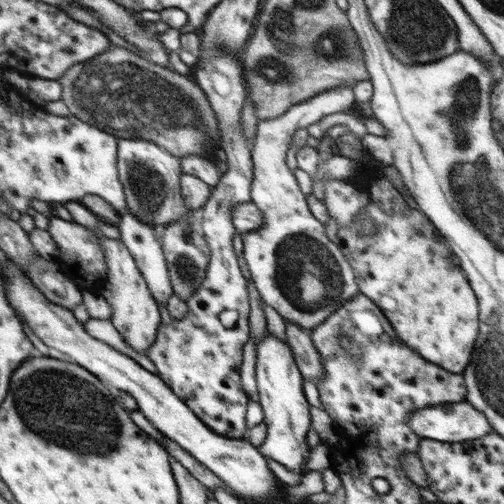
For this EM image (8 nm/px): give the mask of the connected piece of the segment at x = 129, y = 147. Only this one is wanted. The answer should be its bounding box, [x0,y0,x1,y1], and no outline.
[117,138,191,228]

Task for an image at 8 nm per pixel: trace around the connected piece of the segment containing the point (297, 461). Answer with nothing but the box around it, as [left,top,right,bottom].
[255,335,311,474]

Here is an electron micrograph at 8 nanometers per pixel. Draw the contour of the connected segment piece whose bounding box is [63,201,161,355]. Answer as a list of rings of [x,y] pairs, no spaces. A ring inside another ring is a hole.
[[[70,201],[64,203],[63,206],[71,214],[74,221],[95,232],[105,250],[108,275],[104,284],[99,288],[99,292],[106,299],[110,308],[113,309],[111,322],[114,328],[122,335],[122,339],[128,346],[131,346],[140,354],[147,355],[147,352],[153,346],[153,342],[157,340],[157,333],[160,331],[160,312],[158,312],[158,306],[156,306],[157,299],[152,295],[152,291],[143,273],[137,267],[129,247],[120,239],[112,239],[103,235],[97,227],[101,219],[80,202]]]

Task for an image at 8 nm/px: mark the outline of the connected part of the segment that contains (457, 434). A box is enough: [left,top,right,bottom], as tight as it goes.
[407,403,494,442]

